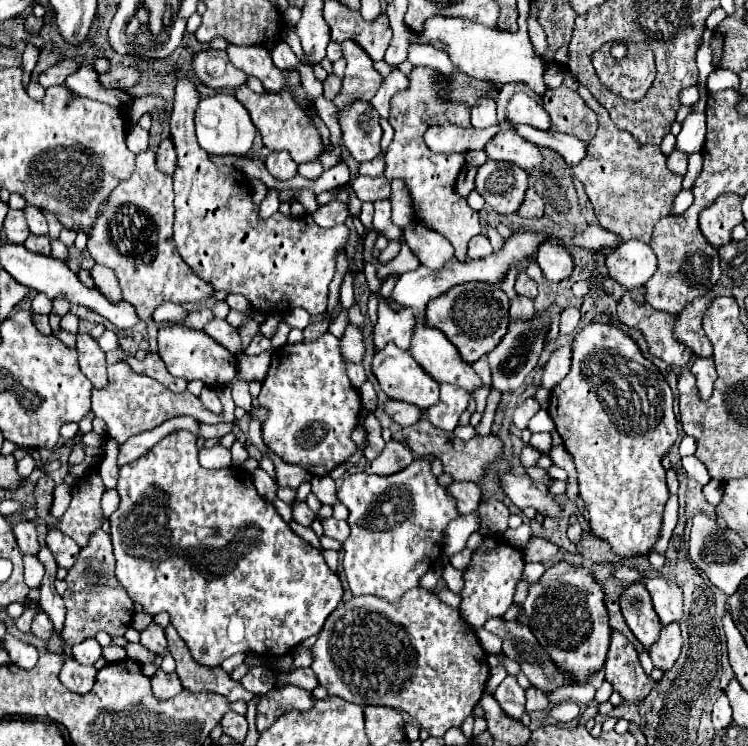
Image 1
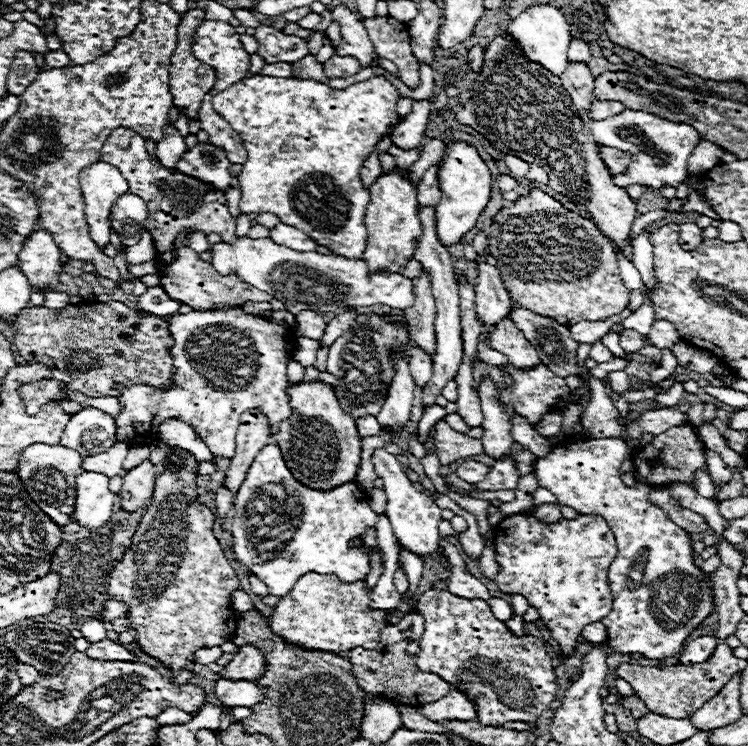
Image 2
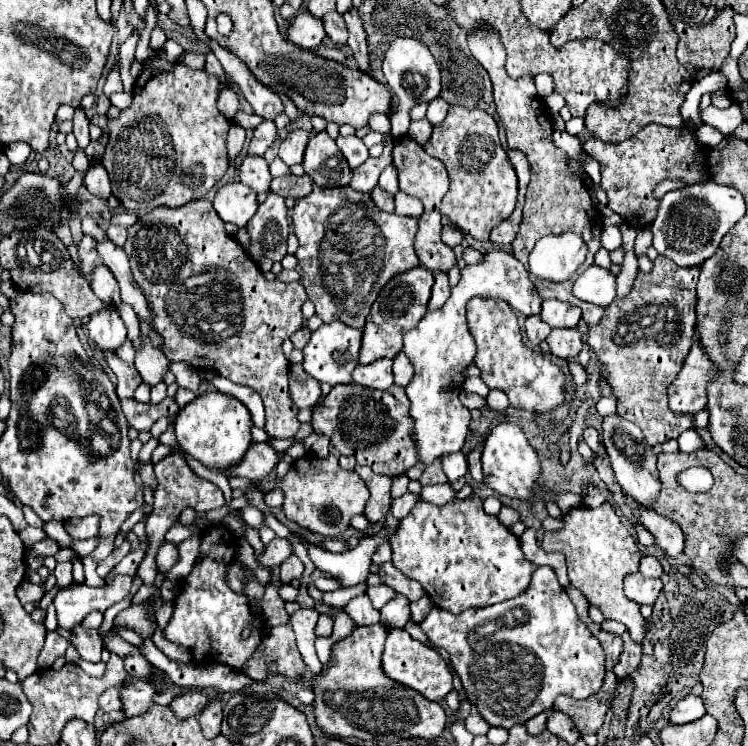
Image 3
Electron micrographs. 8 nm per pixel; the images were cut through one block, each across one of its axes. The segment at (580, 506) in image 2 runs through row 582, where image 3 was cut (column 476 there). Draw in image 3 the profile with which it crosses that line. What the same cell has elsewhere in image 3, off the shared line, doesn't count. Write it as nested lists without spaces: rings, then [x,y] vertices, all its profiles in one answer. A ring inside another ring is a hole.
[[[548,566],[536,568],[530,586],[512,600],[486,608],[470,608],[458,616],[434,606],[420,626],[436,646],[442,646],[450,654],[468,702],[476,706],[490,726],[510,730],[550,710],[560,694],[584,700],[602,686],[602,646],[586,624],[580,622],[574,604]],[[488,622],[496,622],[498,628],[496,632],[482,634],[480,630]]]

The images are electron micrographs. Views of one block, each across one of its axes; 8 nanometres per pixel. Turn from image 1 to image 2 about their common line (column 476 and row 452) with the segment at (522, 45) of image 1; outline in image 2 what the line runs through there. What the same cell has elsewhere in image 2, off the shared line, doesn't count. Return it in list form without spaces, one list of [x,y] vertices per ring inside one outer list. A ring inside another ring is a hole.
[[[32,444],[22,452],[18,464],[18,476],[24,482],[28,494],[38,504],[38,508],[48,514],[56,524],[68,526],[72,522],[72,512],[76,508],[76,476],[84,472],[82,456],[66,446]]]

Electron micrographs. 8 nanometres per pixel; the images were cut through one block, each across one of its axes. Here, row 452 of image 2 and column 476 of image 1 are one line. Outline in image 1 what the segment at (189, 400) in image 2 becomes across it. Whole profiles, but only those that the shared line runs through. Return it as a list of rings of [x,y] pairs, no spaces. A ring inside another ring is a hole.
[[[414,66],[408,74],[408,88],[394,94],[390,98],[390,126],[394,128],[394,138],[390,148],[386,150],[386,172],[384,176],[388,180],[402,178],[410,190],[416,218],[426,222],[430,230],[436,230],[444,238],[450,240],[450,244],[456,250],[458,260],[466,260],[466,248],[472,236],[480,234],[480,216],[474,212],[468,202],[452,190],[452,184],[456,182],[458,172],[464,168],[464,152],[462,154],[436,154],[424,144],[424,132],[434,124],[452,122],[458,126],[470,126],[470,110],[460,102],[450,100],[444,90],[440,88],[440,82],[444,82],[446,76],[442,76],[438,70],[428,66]]]

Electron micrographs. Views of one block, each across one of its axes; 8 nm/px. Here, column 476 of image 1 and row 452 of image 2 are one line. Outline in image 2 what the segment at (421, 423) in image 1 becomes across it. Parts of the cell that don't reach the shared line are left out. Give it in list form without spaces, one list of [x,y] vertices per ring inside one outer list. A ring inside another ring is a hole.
[[[446,422],[436,424],[436,434],[434,434],[434,444],[436,444],[436,456],[440,464],[452,464],[460,458],[468,458],[474,454],[482,454],[484,446],[480,438],[470,438],[466,434],[460,434],[452,430]]]

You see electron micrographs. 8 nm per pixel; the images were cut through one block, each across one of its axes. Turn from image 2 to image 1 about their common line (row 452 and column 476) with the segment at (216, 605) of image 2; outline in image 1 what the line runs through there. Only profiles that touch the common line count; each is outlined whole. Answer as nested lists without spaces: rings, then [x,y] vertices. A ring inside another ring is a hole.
[[[486,160],[478,168],[476,192],[490,204],[498,214],[514,214],[528,188],[528,172],[516,168],[516,164]]]

